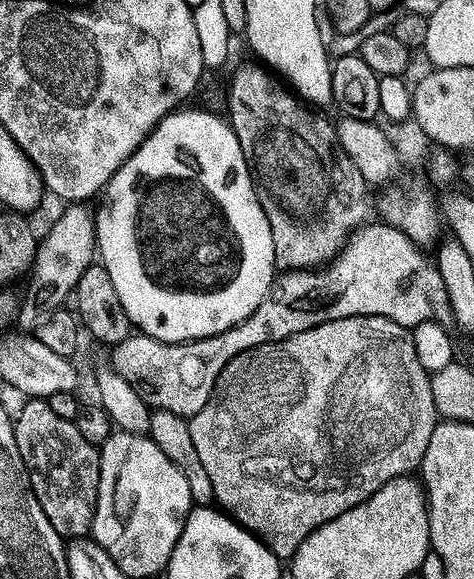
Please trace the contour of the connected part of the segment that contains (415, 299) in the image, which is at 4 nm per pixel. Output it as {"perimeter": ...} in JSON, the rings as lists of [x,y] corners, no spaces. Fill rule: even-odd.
{"perimeter":[[[366,223],[349,236],[344,249],[324,267],[311,269],[290,269],[282,272],[269,288],[269,294],[251,311],[247,319],[243,319],[235,327],[217,333],[213,337],[200,337],[194,341],[160,341],[140,331],[134,332],[123,343],[112,346],[113,361],[111,367],[123,379],[139,386],[141,398],[153,409],[166,409],[175,415],[191,418],[207,403],[223,367],[248,349],[266,345],[279,339],[287,339],[299,331],[307,331],[324,321],[343,319],[344,317],[382,317],[399,323],[410,331],[427,321],[435,321],[439,325],[450,326],[453,311],[450,297],[439,275],[436,264],[423,255],[424,250],[415,244],[401,229],[394,225]]]}

